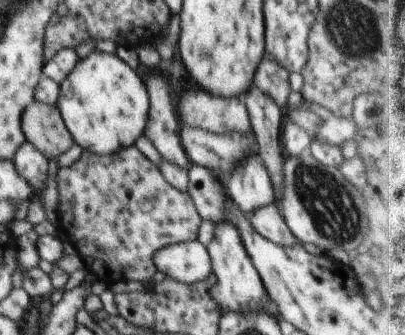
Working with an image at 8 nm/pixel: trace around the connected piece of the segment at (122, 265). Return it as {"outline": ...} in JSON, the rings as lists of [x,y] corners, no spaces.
{"outline":[[[135,146],[124,147],[112,155],[97,155],[83,150],[76,163],[58,169],[56,182],[59,233],[72,243],[77,254],[85,260],[86,267],[98,279],[108,283],[133,280],[148,286],[154,281],[154,272],[157,271],[154,256],[160,249],[197,240],[202,217],[198,215],[190,195],[172,187],[158,167]]]}

